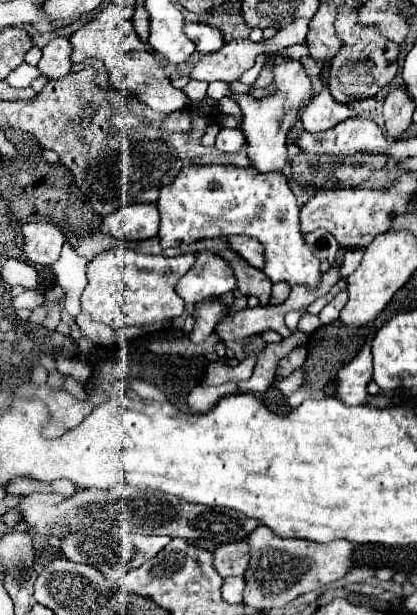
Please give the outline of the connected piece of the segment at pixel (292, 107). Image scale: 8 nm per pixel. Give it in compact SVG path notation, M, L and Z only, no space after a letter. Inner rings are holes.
M276 56L274 66L272 66L272 74L274 74L274 86L276 92L272 92L270 96L264 96L260 100L254 100L246 94L234 96L228 94L228 84L226 82L212 82L208 86L208 96L214 100L220 100L222 96L230 96L234 98L242 112L244 112L244 120L242 120L242 132L246 134L246 152L250 158L250 164L260 172L282 171L282 168L288 164L288 134L294 128L298 116L300 116L300 108L304 108L304 104L308 104L308 100L314 96L312 92L312 82L304 70L304 66L298 60L282 60L280 56Z

